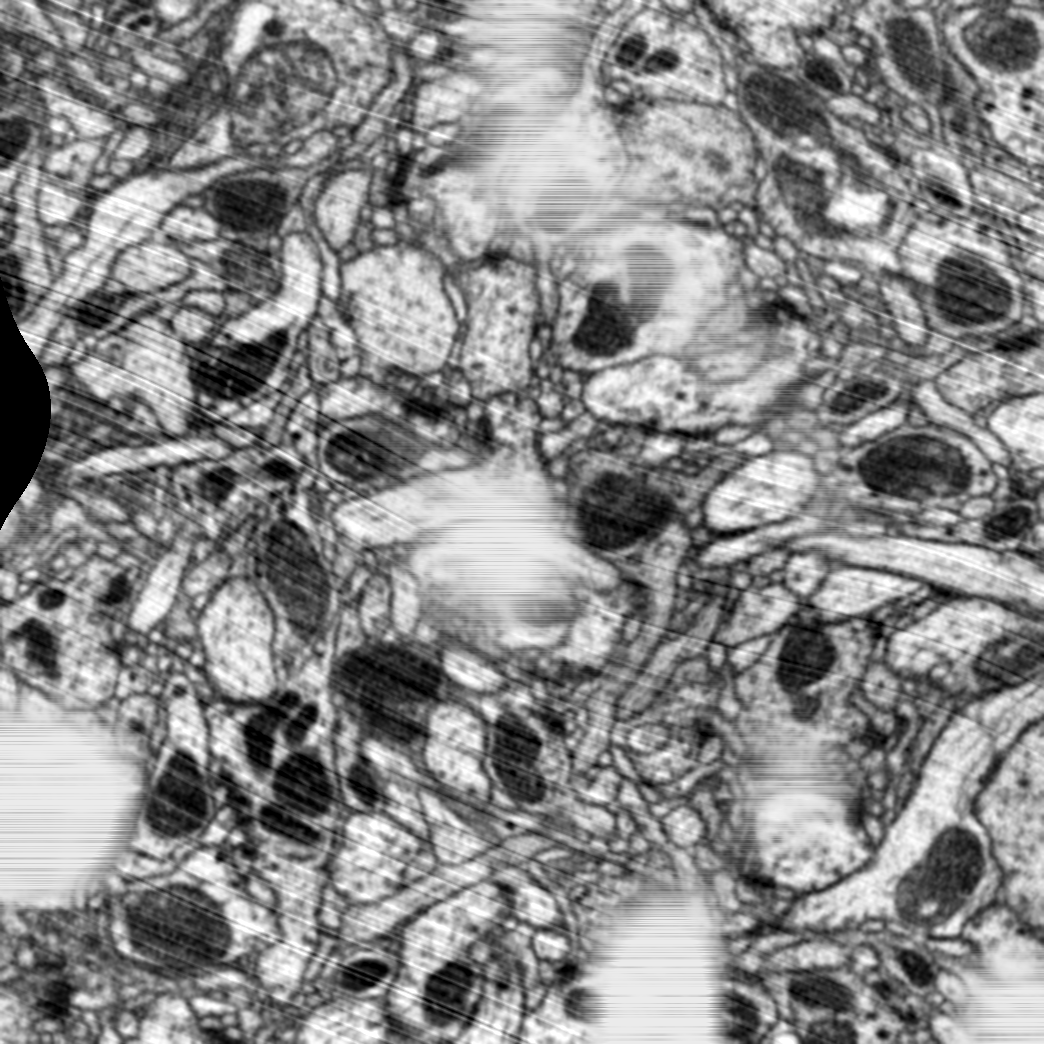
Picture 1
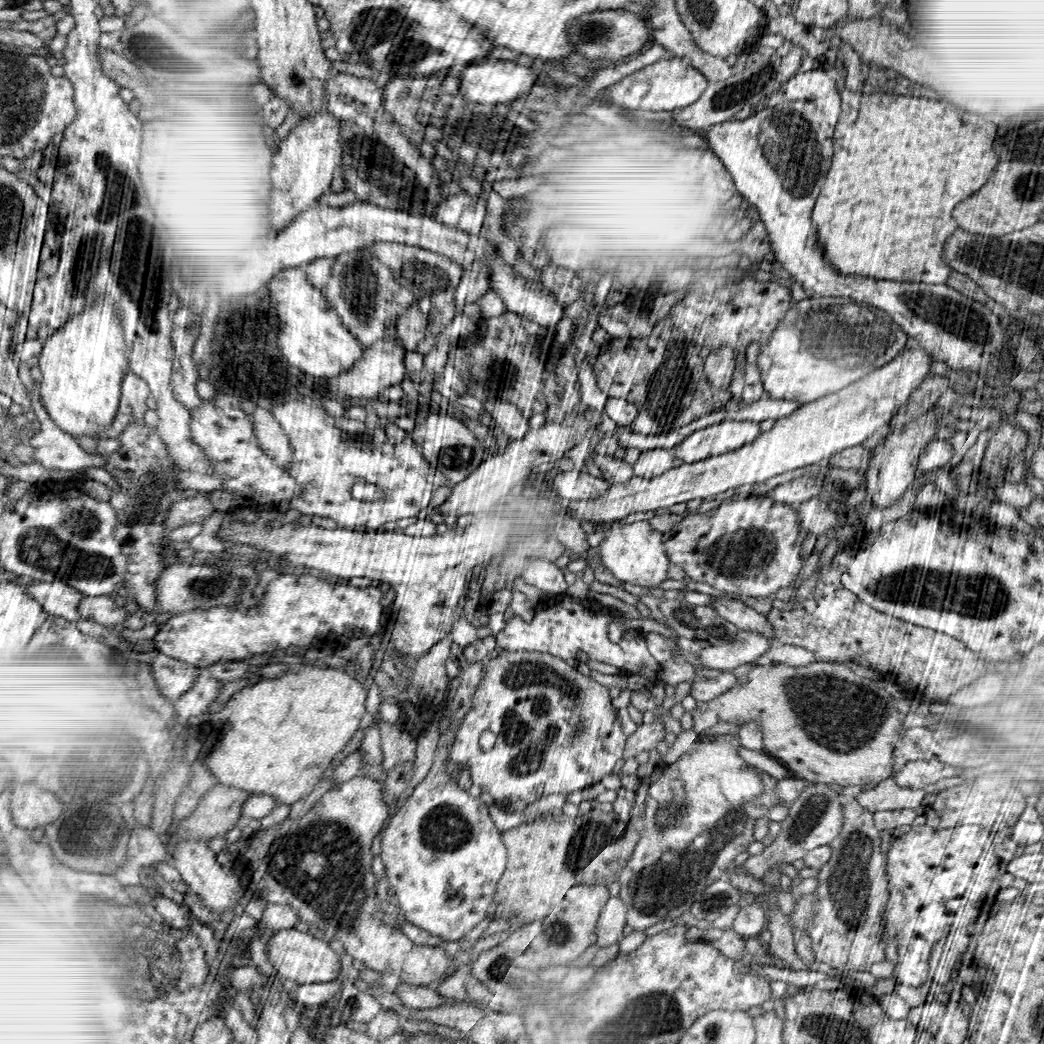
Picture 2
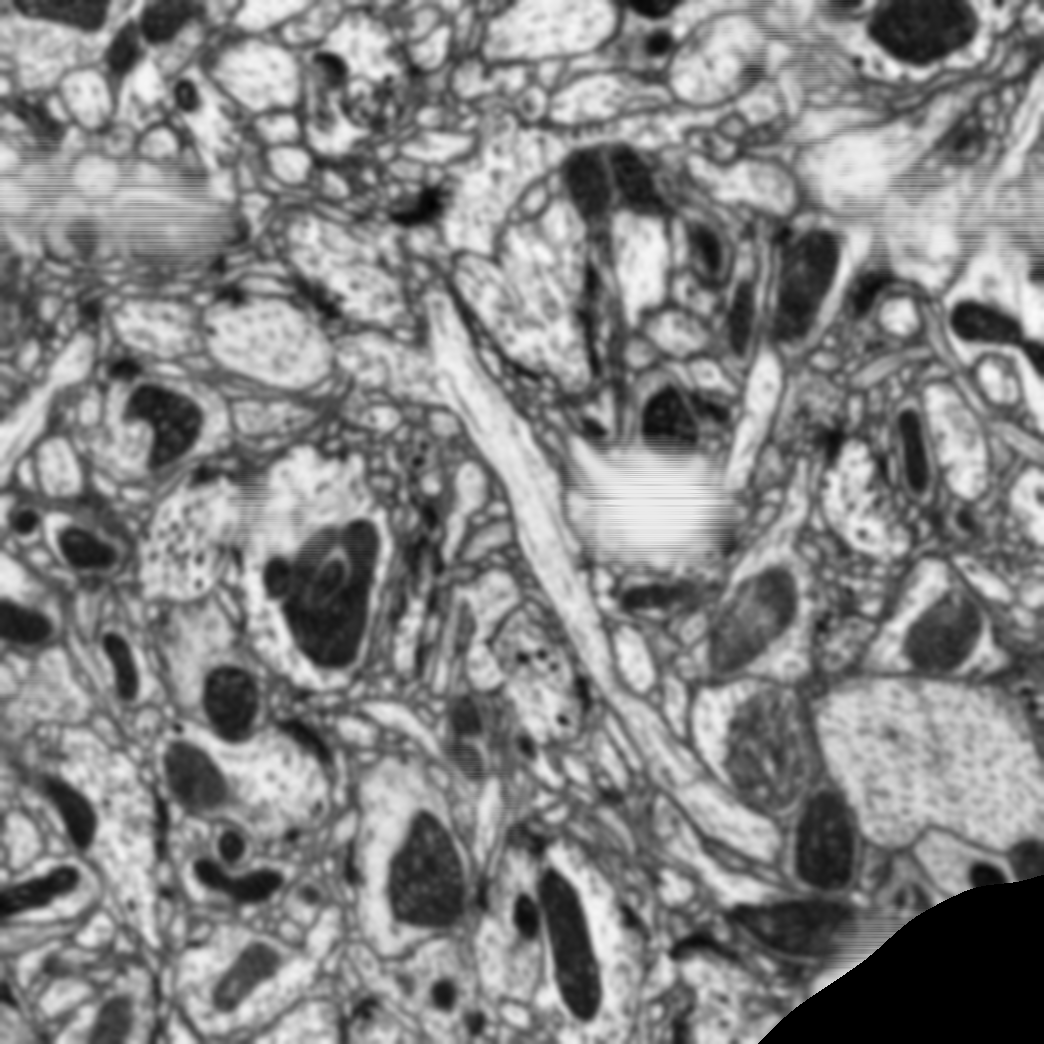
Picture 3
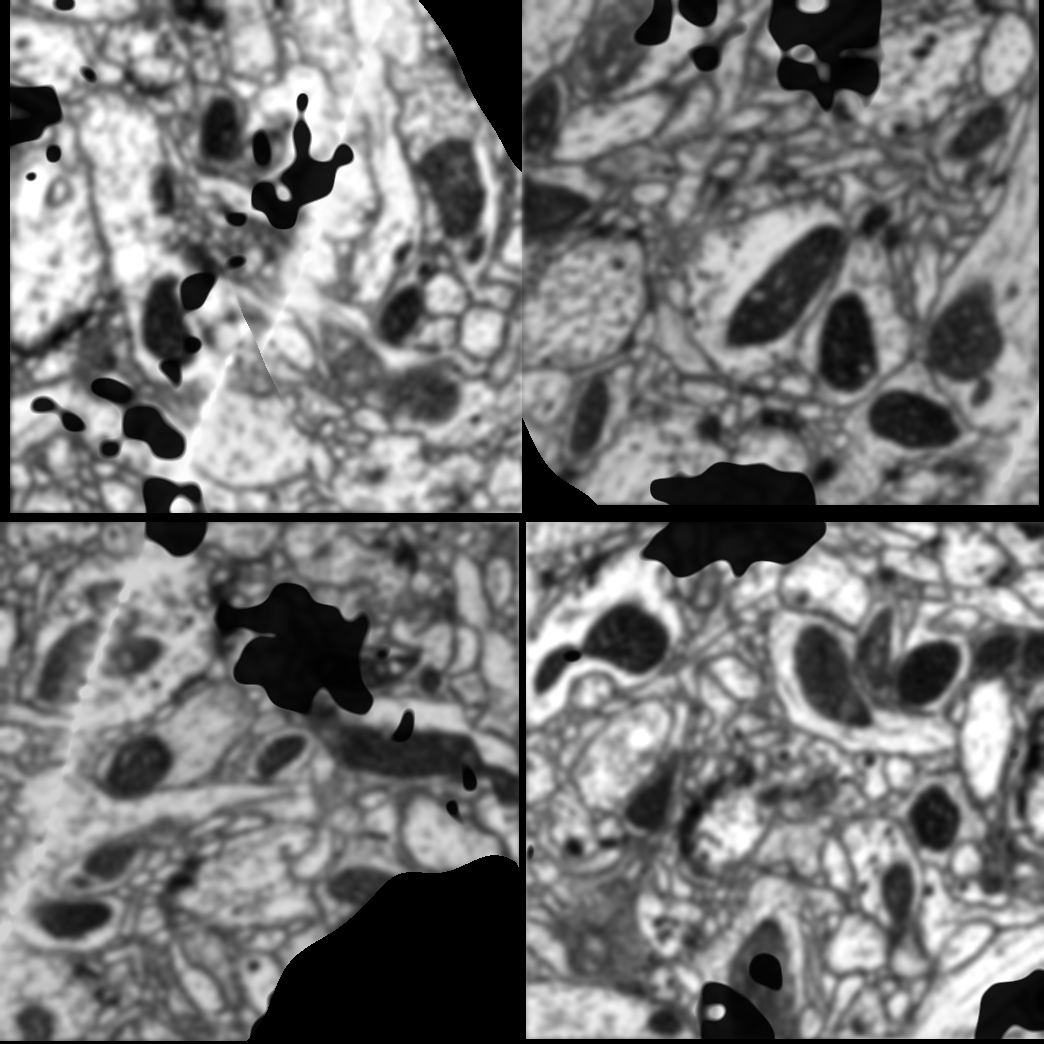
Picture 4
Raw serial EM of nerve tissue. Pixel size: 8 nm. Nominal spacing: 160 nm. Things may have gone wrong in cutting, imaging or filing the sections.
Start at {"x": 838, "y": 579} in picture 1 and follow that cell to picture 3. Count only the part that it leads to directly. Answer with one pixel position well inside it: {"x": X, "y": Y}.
{"x": 636, "y": 667}

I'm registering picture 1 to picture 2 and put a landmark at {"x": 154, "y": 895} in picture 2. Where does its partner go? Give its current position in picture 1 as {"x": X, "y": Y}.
{"x": 305, "y": 150}

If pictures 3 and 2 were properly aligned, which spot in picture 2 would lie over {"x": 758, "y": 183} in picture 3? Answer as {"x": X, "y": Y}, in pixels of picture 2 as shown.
{"x": 291, "y": 187}

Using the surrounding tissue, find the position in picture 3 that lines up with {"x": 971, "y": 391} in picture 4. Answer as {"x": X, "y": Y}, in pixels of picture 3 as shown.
{"x": 402, "y": 931}

